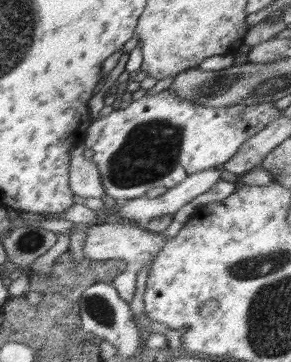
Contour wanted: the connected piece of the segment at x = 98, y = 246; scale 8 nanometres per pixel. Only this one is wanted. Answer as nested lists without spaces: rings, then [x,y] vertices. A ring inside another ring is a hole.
[[[124,220],[118,223],[92,224],[86,234],[85,243],[83,243],[84,257],[95,261],[116,259],[136,263],[140,267],[139,270],[155,259],[158,251],[167,241],[164,239],[163,231],[150,231],[141,223]]]

